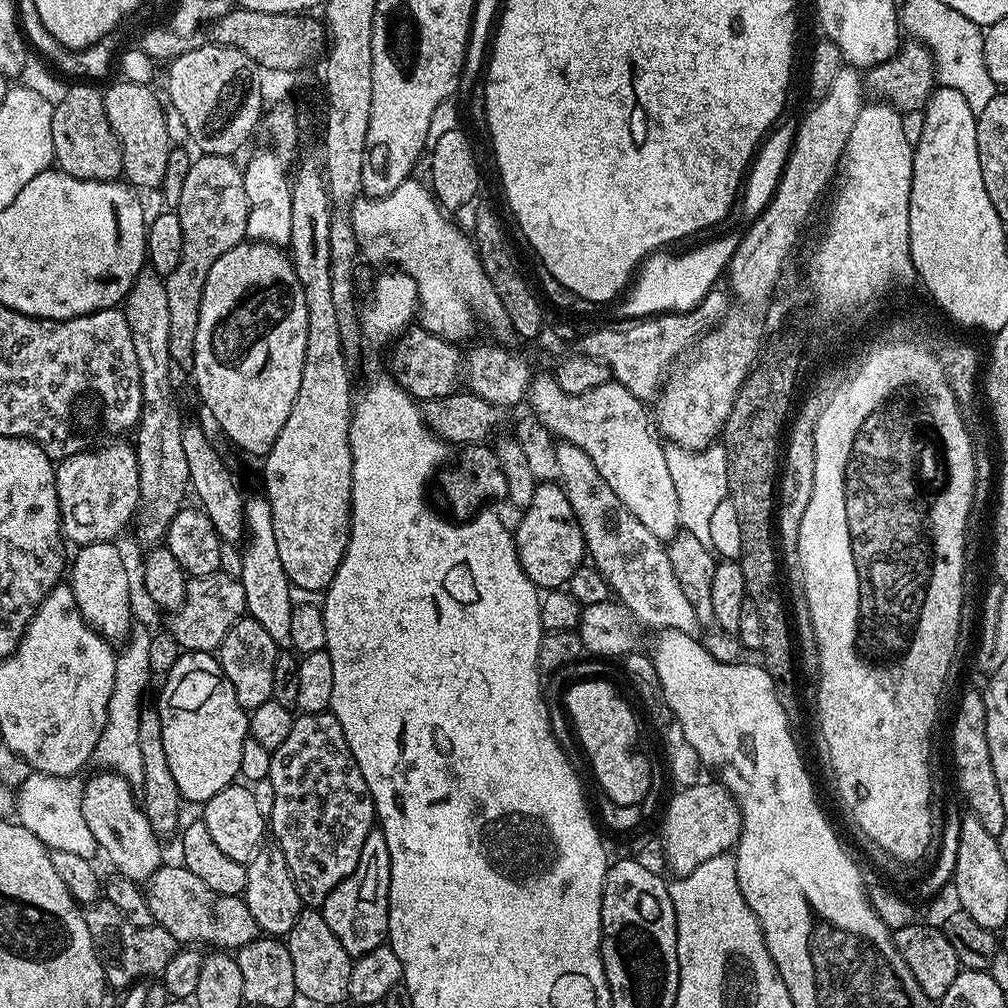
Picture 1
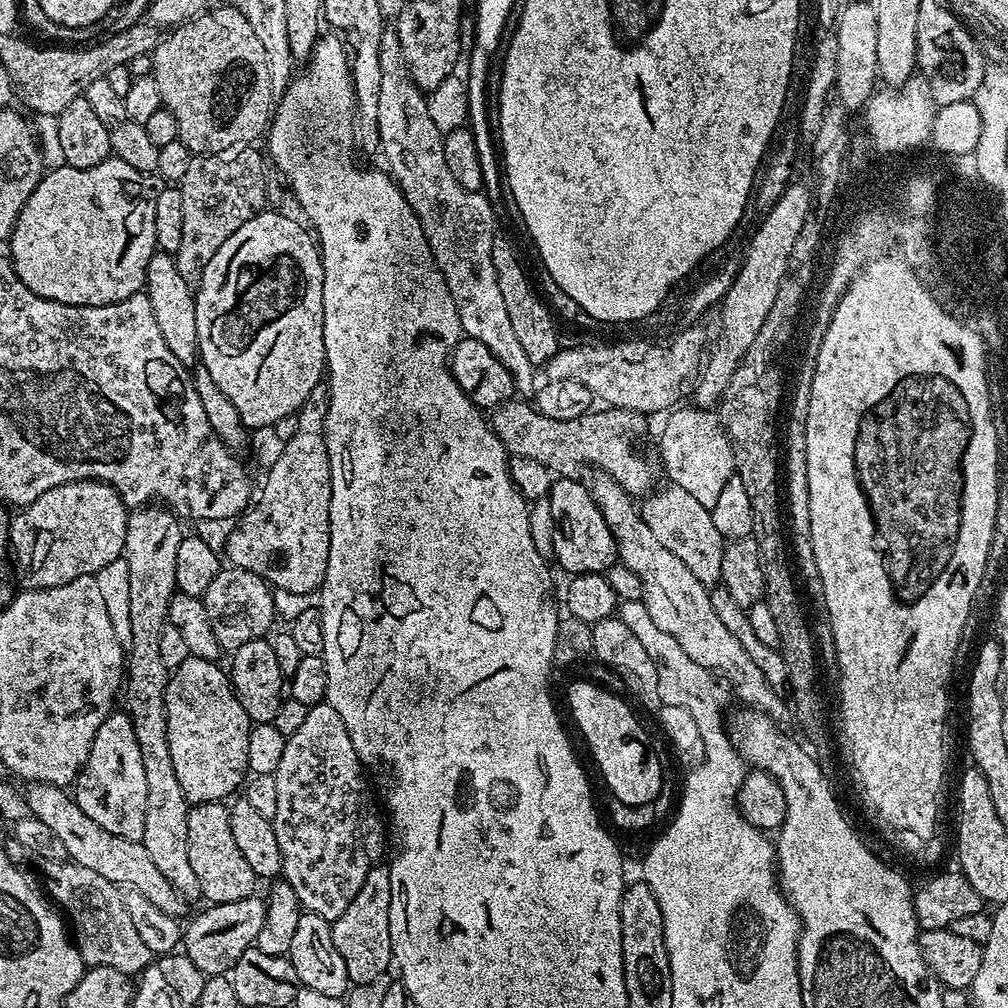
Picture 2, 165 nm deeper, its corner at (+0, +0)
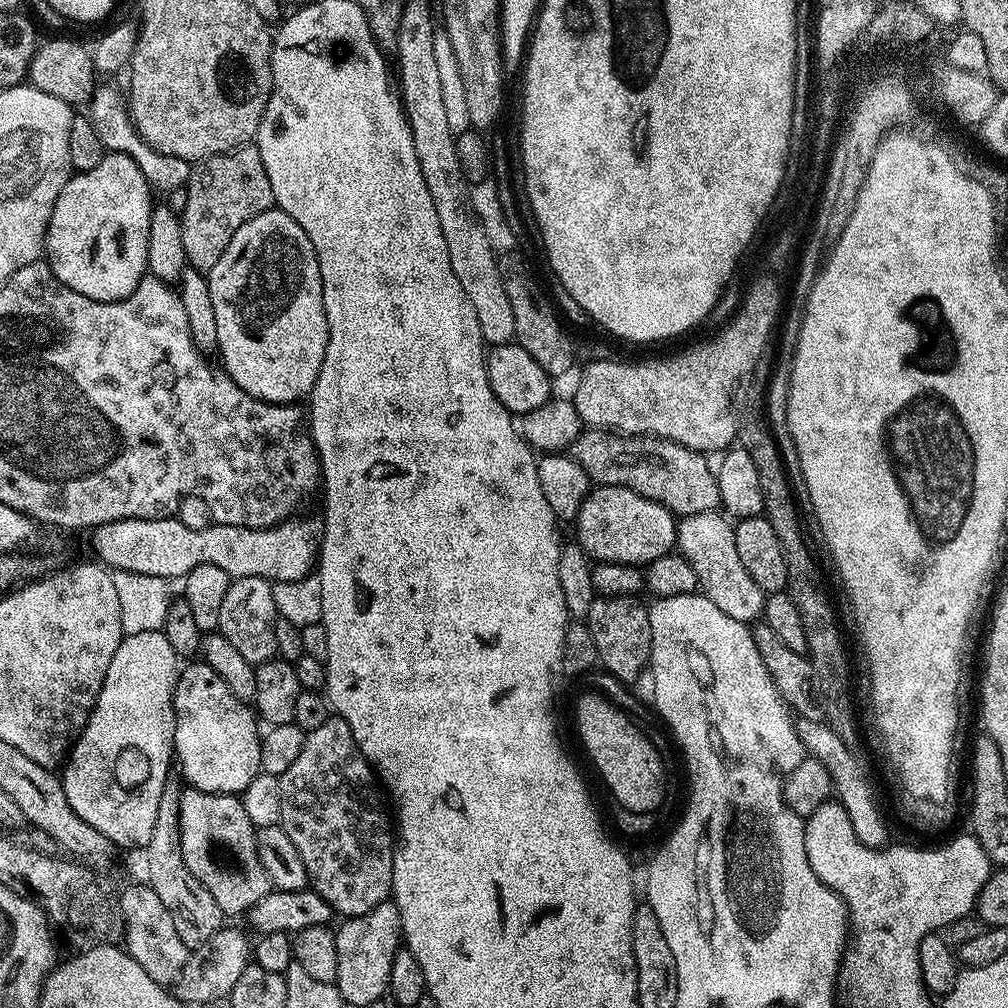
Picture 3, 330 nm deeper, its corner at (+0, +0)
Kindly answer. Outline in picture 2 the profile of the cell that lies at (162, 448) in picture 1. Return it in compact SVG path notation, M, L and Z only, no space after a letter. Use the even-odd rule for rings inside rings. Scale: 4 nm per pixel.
M141 506L128 517L122 558L130 570L130 638L126 642L126 687L122 692L122 708L128 713L130 722L134 726L134 738L138 742L138 751L142 754L142 767L146 774L146 830L142 830L142 842L154 861L154 866L158 866L158 871L183 896L196 898L200 896L200 887L198 877L190 867L190 842L186 831L186 818L190 805L186 794L182 794L178 773L174 771L174 758L170 758L170 738L166 718L166 686L170 669L162 666L159 648L162 626L168 623L170 602L178 591L174 578L174 562L178 562L178 546L186 535L185 529L180 529L180 524L182 525L181 517L163 506Z

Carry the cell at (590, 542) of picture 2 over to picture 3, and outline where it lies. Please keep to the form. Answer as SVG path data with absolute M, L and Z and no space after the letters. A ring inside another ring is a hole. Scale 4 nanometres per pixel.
M605 484L589 491L576 515L575 539L593 561L647 566L676 548L677 517L665 504L654 502L629 488Z

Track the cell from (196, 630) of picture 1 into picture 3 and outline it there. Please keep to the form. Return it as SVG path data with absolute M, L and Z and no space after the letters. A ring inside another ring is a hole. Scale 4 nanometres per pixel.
M242 577L233 579L226 590L226 598L222 598L222 614L220 615L219 632L237 648L238 654L246 658L254 666L259 666L273 659L277 655L276 643L274 642L274 626L278 619L275 608L274 594L272 593L273 581L262 577Z

